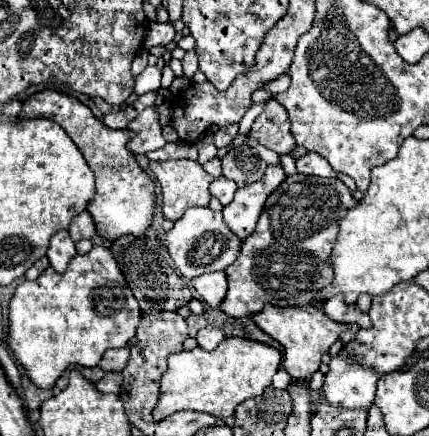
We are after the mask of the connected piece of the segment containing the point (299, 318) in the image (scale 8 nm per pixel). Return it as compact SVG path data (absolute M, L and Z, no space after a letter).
M304 306L304 308L264 308L252 320L276 342L284 348L284 370L290 374L292 380L308 380L314 372L320 370L322 356L330 350L330 346L340 338L346 330L346 324L334 322L324 316L322 308Z

